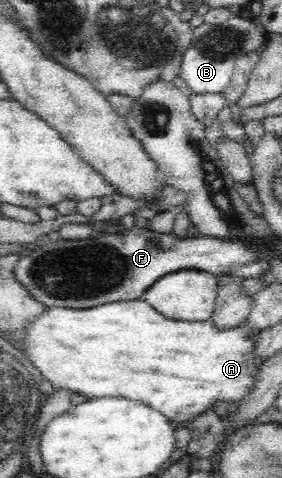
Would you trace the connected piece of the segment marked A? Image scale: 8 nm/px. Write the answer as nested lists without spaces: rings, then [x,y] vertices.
[[[143,298],[130,301],[108,302],[99,306],[77,310],[55,306],[29,326],[26,351],[29,360],[54,388],[79,392],[88,398],[123,396],[147,402],[162,411],[168,419],[188,425],[215,402],[242,402],[249,396],[265,360],[257,354],[261,330],[247,323],[230,329],[219,329],[213,319],[189,322],[168,319]]]

